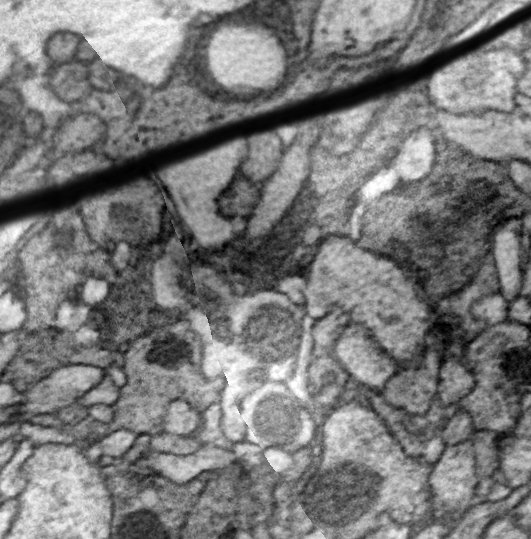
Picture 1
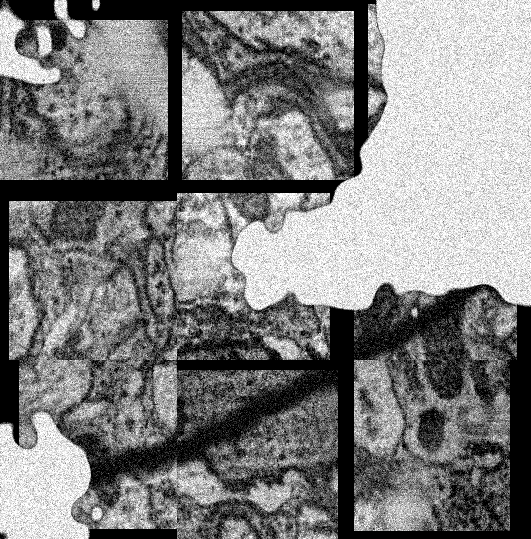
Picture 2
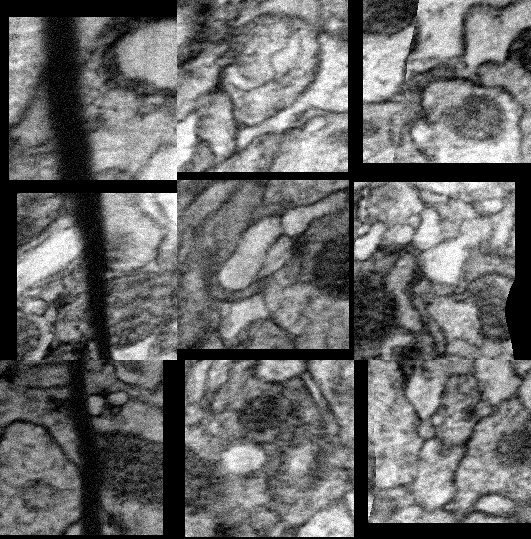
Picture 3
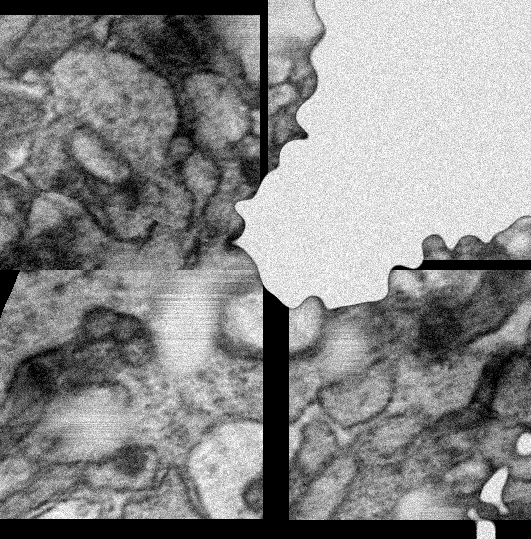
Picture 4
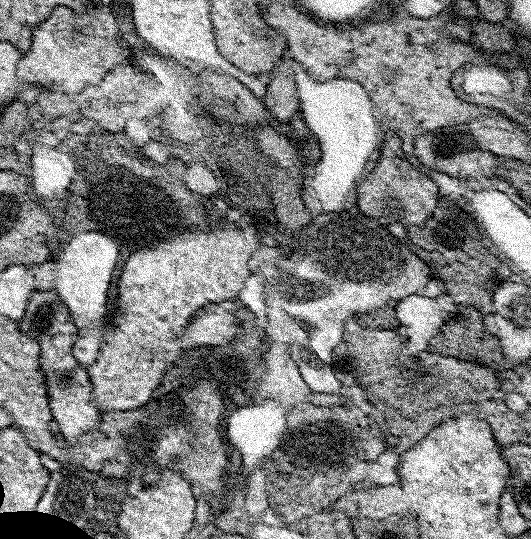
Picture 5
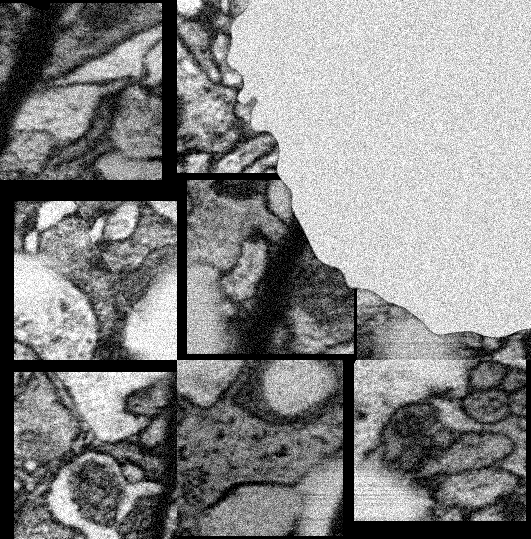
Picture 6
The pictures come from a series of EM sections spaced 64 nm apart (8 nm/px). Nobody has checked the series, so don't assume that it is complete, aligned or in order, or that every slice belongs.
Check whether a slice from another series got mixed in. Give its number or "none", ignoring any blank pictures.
2

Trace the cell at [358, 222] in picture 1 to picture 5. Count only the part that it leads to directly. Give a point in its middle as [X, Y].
[220, 210]

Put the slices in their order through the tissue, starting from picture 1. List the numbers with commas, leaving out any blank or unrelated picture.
1, 6, 4, 5, 3

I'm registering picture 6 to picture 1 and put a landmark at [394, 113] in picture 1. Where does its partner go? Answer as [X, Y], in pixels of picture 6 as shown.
[72, 160]

